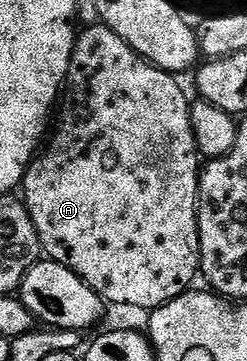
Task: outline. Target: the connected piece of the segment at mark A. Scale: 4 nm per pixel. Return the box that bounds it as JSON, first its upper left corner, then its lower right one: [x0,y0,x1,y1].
[22,25,202,312]

